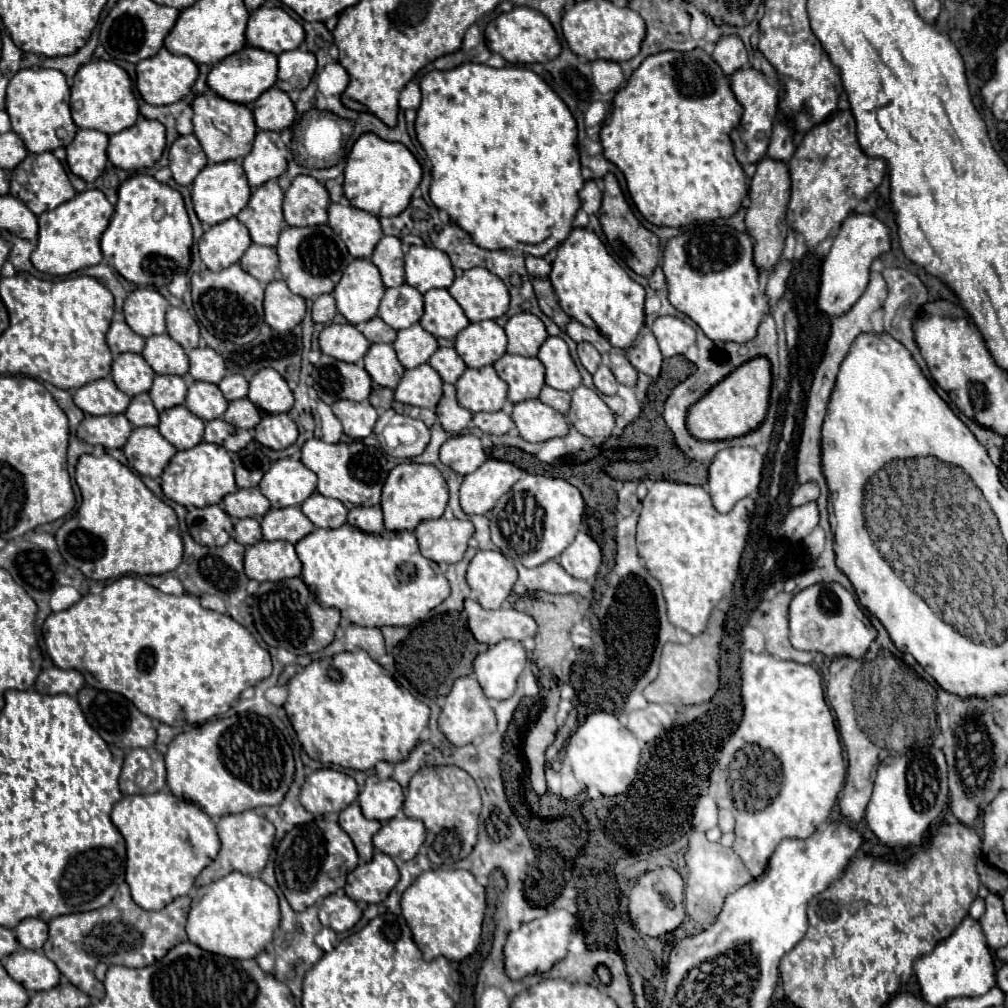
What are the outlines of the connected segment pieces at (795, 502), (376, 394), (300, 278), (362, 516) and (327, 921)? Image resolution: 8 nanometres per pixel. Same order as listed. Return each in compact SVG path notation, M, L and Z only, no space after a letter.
M805 483L805 485L799 485L791 497L791 507L799 507L799 505L805 505L805 503L811 503L819 497L819 489L817 485L813 483Z
M373 385L371 395L369 395L369 403L379 413L383 413L385 409L391 409L393 407L393 389L387 389L387 387L381 387L381 385Z
M329 225L285 227L279 235L277 255L279 255L279 269L283 273L283 281L295 295L303 299L313 299L331 293L339 283L343 269L347 267L349 261L345 243L339 239L339 235L335 235L335 231Z
M353 507L349 509L349 517L347 523L365 531L365 533L381 533L383 527L383 513L381 507Z
M343 891L325 897L323 905L319 907L319 921L323 927L331 927L333 931L347 931L351 929L361 917L359 905L349 899Z

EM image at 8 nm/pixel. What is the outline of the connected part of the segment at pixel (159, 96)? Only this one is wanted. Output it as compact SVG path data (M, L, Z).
M161 47L157 55L137 63L137 67L135 67L135 75L137 75L135 85L137 85L139 95L149 105L169 105L169 103L175 103L175 101L179 101L181 97L185 97L189 93L191 85L197 79L197 73L199 73L197 65L189 57L173 55L165 47Z

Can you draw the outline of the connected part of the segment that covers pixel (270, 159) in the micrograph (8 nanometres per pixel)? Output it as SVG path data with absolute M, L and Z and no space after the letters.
M257 131L251 153L243 159L249 185L259 187L269 179L277 179L287 169L287 147L275 131Z

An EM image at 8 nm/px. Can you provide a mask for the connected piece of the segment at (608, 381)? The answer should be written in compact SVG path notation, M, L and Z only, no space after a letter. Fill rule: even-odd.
M599 365L599 369L593 373L593 383L603 395L617 395L617 381L607 365Z

